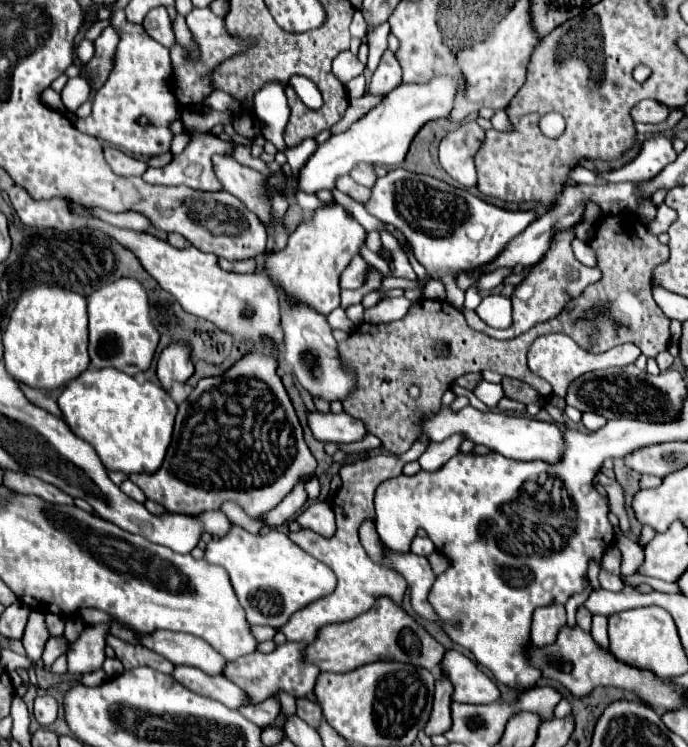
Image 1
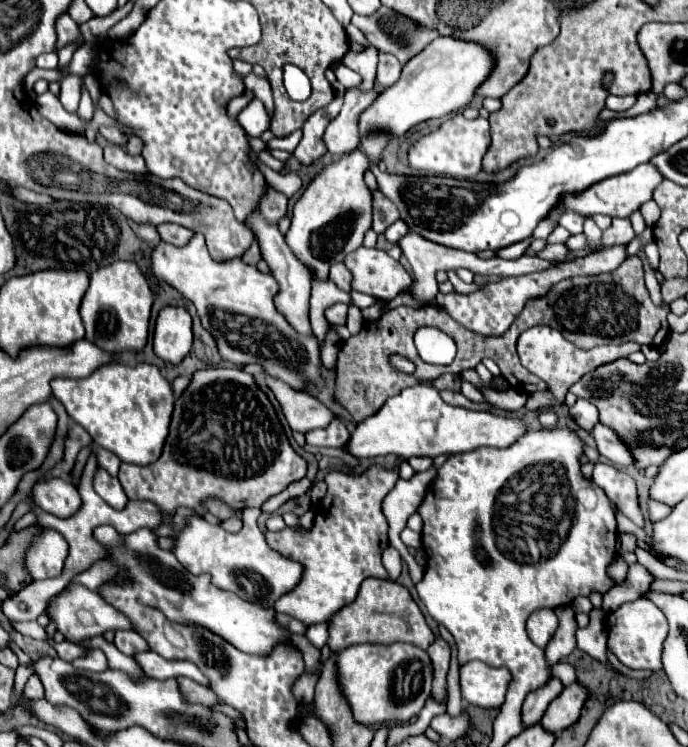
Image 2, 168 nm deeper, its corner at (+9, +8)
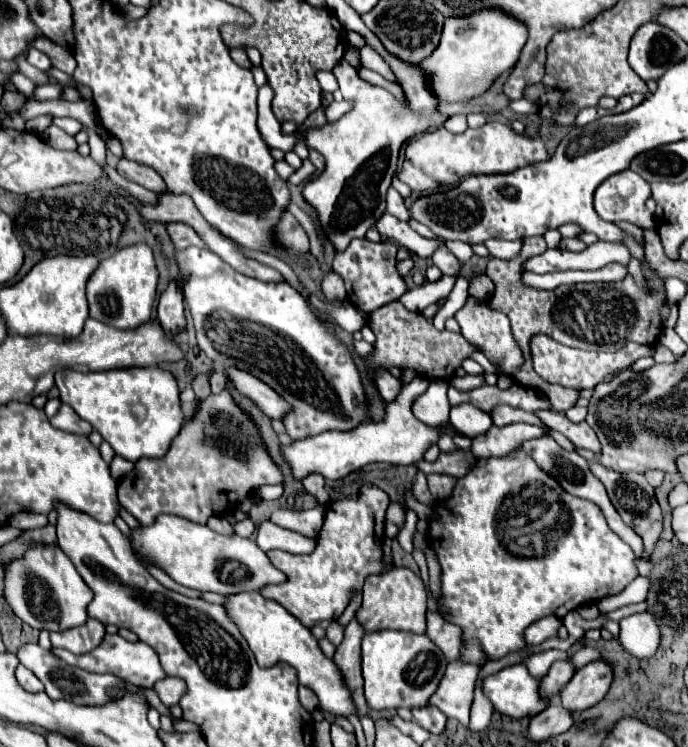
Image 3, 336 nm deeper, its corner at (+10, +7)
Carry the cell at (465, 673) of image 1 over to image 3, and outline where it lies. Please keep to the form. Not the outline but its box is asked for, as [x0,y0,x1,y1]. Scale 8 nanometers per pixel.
[483,664,551,718]

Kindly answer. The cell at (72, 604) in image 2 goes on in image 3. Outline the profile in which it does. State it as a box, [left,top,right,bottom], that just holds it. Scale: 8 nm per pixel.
[5,542,93,632]

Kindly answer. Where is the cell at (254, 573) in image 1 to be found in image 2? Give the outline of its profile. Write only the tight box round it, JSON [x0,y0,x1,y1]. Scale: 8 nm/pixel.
[174,507,300,607]

